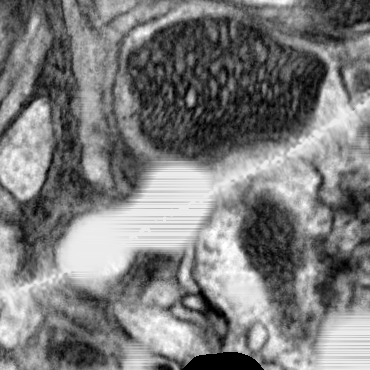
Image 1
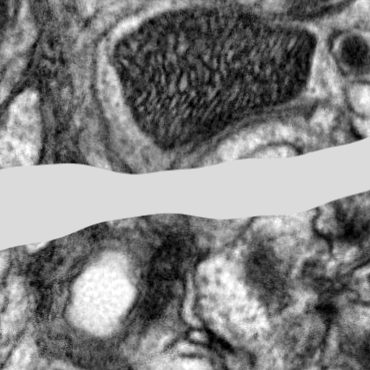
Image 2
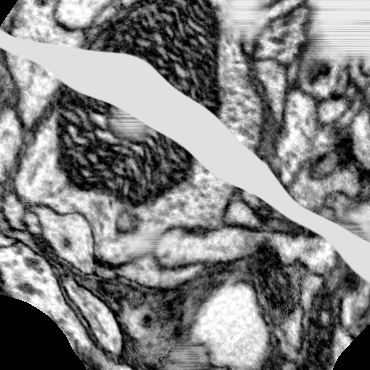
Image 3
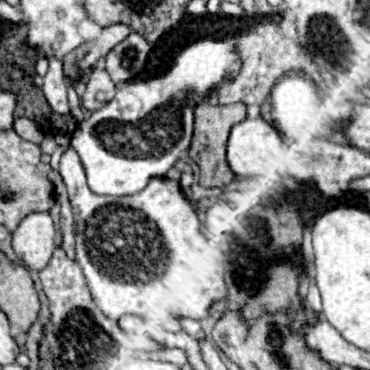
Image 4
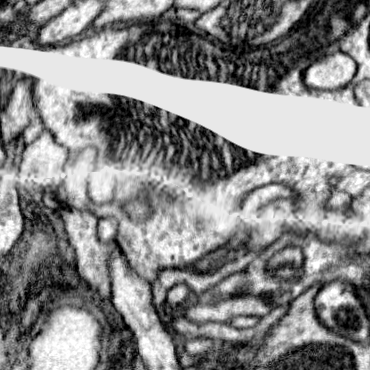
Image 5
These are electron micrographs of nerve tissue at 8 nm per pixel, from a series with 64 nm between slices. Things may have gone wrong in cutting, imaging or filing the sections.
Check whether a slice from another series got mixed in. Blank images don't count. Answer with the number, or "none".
4

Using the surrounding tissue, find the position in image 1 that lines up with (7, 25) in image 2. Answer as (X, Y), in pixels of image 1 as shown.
(20, 30)

